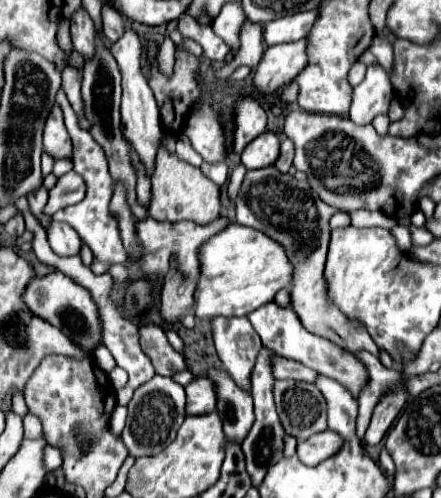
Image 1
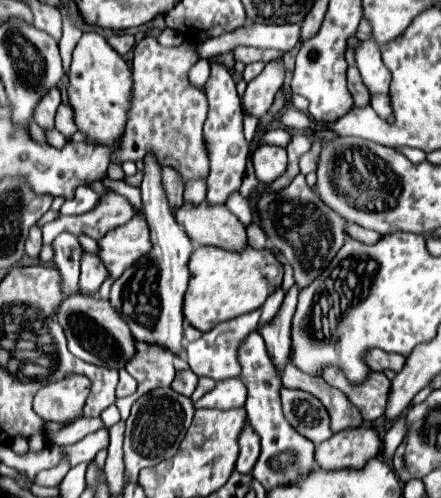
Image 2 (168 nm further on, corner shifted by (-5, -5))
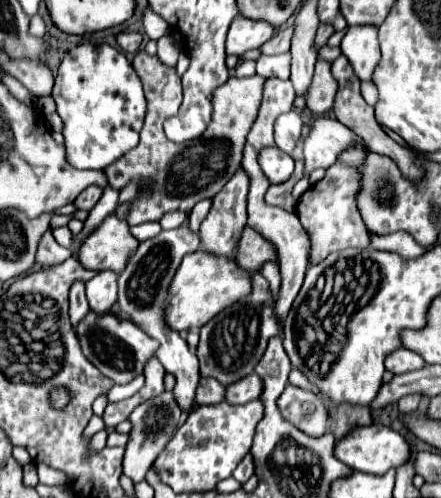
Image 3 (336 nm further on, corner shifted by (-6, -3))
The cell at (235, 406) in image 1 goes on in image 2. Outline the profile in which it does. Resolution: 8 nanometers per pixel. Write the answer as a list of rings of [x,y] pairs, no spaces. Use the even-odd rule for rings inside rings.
[[[249,420],[245,422],[241,434],[239,434],[239,458],[237,458],[237,470],[243,474],[249,474],[259,458],[261,452],[261,444],[259,444],[259,436],[255,434],[255,430],[251,428]]]

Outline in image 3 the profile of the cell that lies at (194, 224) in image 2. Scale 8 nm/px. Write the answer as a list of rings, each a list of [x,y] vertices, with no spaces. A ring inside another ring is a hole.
[[[246,226],[240,238],[236,258],[244,270],[260,272],[266,262],[278,262],[278,250],[266,238],[262,238],[250,226]]]

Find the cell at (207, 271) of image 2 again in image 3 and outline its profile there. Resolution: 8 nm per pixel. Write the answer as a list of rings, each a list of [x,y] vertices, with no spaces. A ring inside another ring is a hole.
[[[202,250],[186,254],[172,278],[168,288],[168,296],[164,300],[164,322],[178,332],[202,328],[208,320],[212,320],[220,310],[238,302],[252,290],[250,272],[240,268],[236,262],[228,262],[226,258],[212,258]]]

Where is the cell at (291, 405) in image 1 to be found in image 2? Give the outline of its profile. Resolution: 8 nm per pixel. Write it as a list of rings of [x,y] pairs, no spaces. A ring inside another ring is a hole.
[[[281,388],[281,402],[287,422],[291,422],[291,426],[313,444],[321,444],[333,436],[325,406],[319,404],[319,400],[315,400],[309,392]]]

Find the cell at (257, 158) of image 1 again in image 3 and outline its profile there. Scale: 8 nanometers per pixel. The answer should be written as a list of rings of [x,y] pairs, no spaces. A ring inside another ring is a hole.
[[[264,148],[260,152],[260,166],[272,184],[282,184],[292,176],[294,160],[280,148]]]

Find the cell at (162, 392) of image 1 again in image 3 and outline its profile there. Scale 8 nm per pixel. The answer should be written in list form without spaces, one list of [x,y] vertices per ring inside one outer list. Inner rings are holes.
[[[162,392],[160,396],[140,404],[132,416],[132,432],[130,432],[130,442],[126,446],[126,454],[124,454],[124,474],[132,478],[132,482],[140,482],[144,480],[144,474],[150,470],[150,466],[154,464],[154,460],[158,458],[158,454],[166,448],[166,444],[170,442],[170,438],[176,432],[176,426],[180,422],[180,408],[176,406],[176,400],[172,398],[172,392]]]

